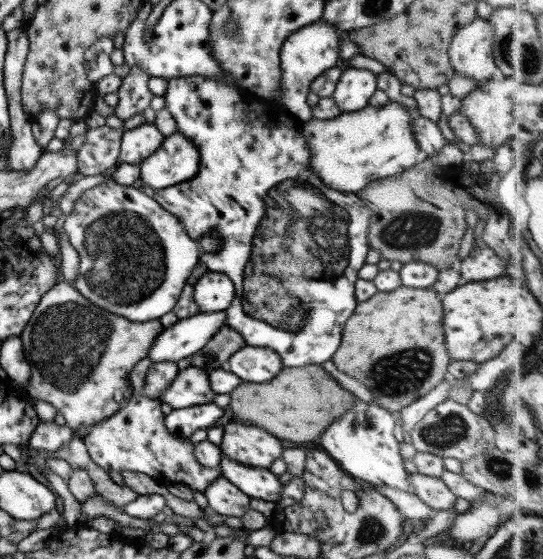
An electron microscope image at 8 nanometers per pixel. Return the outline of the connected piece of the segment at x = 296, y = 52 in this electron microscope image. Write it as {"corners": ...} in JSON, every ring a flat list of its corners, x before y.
{"corners":[[319,19,296,31,292,31,279,49,280,82,276,90,278,104,284,107,303,122,312,118,310,106,306,103,306,95,310,92,309,85,315,77,322,72,334,67,339,61,340,40,345,37,345,31,338,27,332,27]]}

